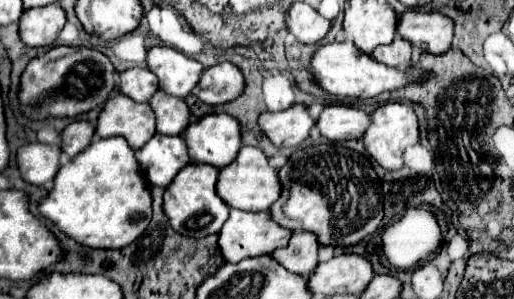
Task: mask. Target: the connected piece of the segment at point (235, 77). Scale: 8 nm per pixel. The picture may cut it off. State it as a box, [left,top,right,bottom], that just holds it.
[197,62,241,106]

